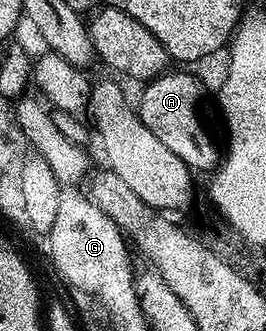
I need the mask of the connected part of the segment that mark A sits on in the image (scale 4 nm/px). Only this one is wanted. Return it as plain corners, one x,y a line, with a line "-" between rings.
187,69
176,70
180,71
169,70
157,79
149,79
143,84
144,92
140,95
140,103
138,102
138,114
146,129
150,129
150,133
154,133
158,141
168,146
170,153
182,157
189,169
208,173
217,166
218,155
216,159
216,143
212,140
207,125
200,120
200,102
206,96
206,90
198,77

